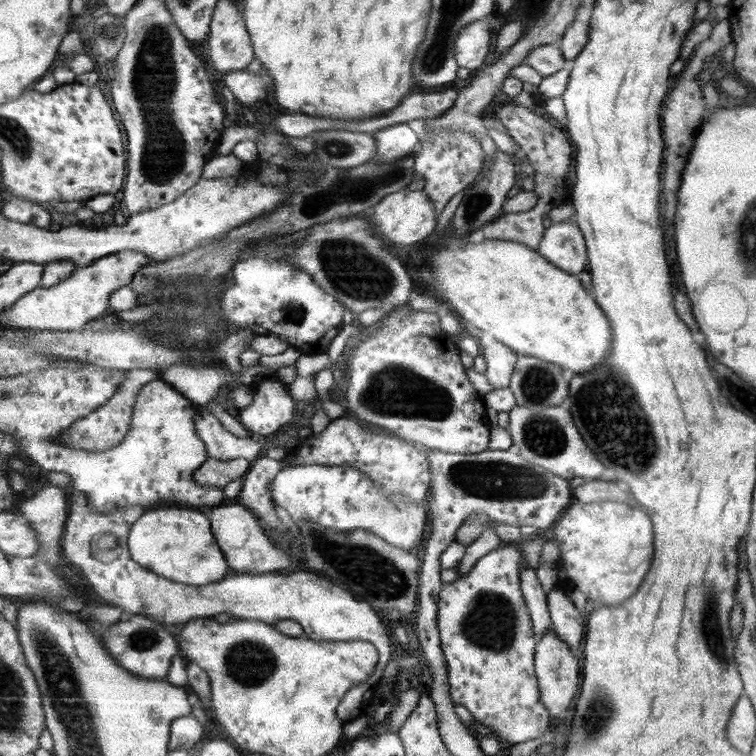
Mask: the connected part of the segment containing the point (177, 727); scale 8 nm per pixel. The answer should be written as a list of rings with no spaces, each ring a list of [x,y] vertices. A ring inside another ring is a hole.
[[[198,713],[176,718],[170,725],[168,751],[188,750],[199,742],[204,734],[202,719]]]

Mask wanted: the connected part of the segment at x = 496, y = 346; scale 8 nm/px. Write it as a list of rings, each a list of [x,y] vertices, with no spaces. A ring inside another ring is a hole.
[[[494,342],[488,348],[481,348],[480,354],[486,359],[487,369],[485,372],[492,388],[501,389],[509,386],[516,356],[509,346],[502,342]]]

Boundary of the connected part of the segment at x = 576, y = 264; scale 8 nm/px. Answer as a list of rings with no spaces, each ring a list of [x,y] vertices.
[[[574,218],[552,223],[546,228],[536,251],[554,267],[574,276],[588,264],[585,238]]]

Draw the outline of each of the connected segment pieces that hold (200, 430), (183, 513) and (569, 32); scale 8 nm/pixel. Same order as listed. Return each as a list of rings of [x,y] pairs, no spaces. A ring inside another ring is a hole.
[[[197,405],[195,429],[199,439],[204,442],[208,456],[219,461],[244,458],[251,464],[261,456],[263,444],[253,436],[236,437],[222,427],[207,407]]]
[[[182,507],[145,511],[130,528],[127,539],[130,556],[140,566],[175,583],[204,586],[218,582],[231,570],[216,545],[210,524],[202,512]]]
[[[580,6],[576,12],[576,18],[561,36],[562,54],[561,56],[571,64],[576,56],[586,47],[588,33],[590,30],[591,8]]]

